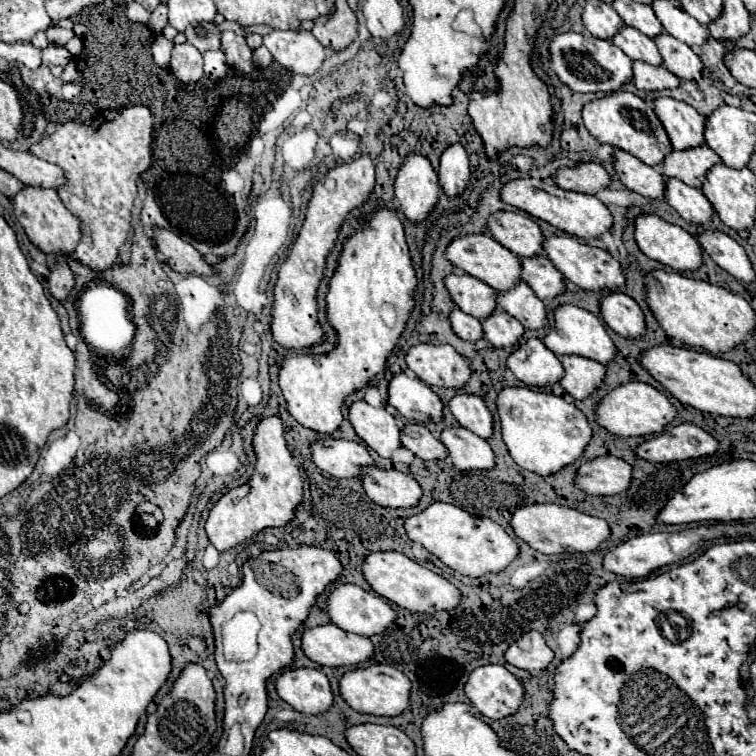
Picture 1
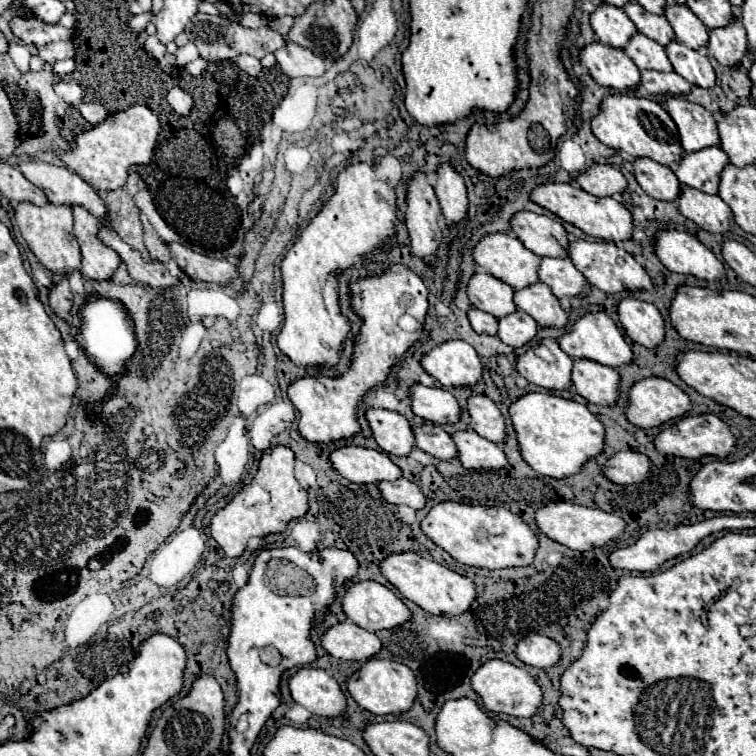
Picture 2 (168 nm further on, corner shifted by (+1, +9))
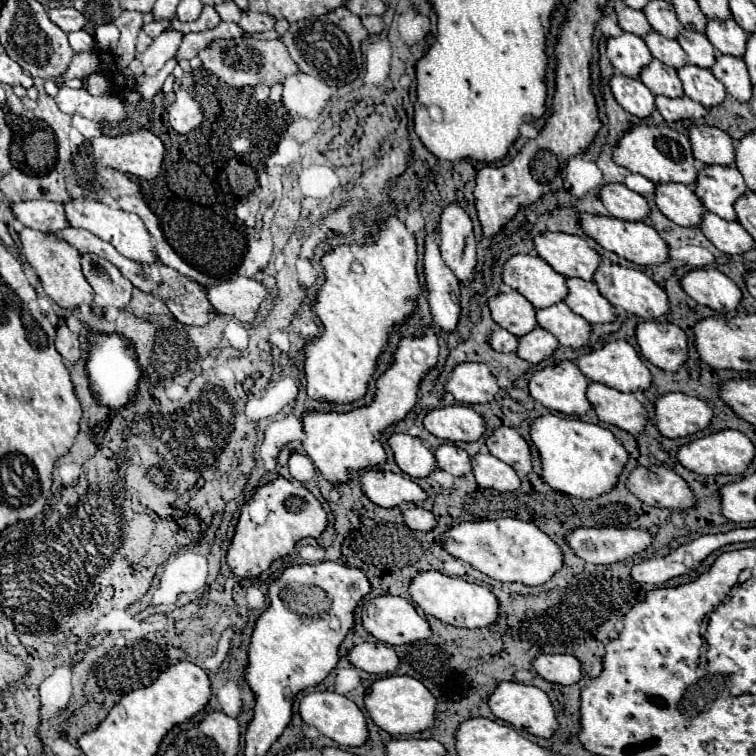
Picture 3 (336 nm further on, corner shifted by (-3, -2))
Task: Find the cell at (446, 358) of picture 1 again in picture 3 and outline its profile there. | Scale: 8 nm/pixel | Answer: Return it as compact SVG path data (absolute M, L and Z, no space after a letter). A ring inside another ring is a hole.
M472 361L458 363L450 371L444 387L448 393L454 395L458 403L468 405L492 401L500 389L488 367L484 363L472 363Z

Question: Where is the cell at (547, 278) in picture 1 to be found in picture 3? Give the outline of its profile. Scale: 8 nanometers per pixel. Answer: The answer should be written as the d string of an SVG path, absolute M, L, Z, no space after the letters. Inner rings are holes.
M566 279L568 295L564 303L588 323L608 323L614 321L614 313L610 303L600 295L598 287L592 281L584 279Z

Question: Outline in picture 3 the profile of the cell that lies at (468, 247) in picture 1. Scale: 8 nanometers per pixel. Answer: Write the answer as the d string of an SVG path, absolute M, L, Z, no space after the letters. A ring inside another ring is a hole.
M512 255L502 267L502 281L538 309L564 301L568 293L566 277L534 255Z

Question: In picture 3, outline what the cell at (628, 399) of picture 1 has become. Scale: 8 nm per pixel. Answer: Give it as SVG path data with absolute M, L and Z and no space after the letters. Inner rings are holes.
M684 393L660 395L654 403L654 421L662 437L686 437L702 431L712 419L706 401Z

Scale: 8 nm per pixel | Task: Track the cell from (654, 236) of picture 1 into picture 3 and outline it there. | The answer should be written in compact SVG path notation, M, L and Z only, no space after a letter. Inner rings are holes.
M716 267L692 269L680 279L680 285L694 301L724 315L734 315L742 299L736 283Z

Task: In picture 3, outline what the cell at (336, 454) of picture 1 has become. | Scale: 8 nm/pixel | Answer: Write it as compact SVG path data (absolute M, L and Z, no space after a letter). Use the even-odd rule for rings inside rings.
M374 469L362 471L360 485L364 495L380 507L420 503L428 497L424 489L418 483L414 483L410 477L392 471L374 471Z

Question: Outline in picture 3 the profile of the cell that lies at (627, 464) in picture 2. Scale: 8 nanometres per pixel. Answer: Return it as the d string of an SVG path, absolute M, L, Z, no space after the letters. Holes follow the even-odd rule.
M636 467L626 479L626 487L652 507L688 509L694 505L694 493L686 481L664 467Z

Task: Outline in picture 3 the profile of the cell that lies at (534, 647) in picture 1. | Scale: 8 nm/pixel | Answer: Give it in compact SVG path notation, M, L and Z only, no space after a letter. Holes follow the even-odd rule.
M544 653L544 655L538 655L532 661L532 665L534 665L534 671L550 683L572 685L582 677L580 661L574 655Z

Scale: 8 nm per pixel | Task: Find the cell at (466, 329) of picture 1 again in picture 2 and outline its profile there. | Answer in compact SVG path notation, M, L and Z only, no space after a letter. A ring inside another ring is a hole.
M472 308L472 310L468 312L468 318L470 318L472 328L474 328L478 334L496 336L496 332L498 332L498 320L496 320L492 314Z

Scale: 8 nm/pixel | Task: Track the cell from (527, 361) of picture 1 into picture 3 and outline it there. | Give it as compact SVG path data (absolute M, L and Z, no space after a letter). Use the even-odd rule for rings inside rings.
M572 361L556 367L544 367L530 379L530 395L544 407L564 415L584 415L590 409L586 399L588 379Z

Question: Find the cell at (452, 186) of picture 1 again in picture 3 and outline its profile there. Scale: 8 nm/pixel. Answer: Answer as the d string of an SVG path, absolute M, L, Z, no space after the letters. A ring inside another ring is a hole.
M450 203L442 211L440 251L444 263L460 281L472 279L472 269L476 267L476 235L468 213L458 203Z

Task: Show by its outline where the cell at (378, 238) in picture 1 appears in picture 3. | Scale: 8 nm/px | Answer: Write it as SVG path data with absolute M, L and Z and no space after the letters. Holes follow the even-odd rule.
M428 323L418 337L400 337L398 349L394 353L394 361L390 367L378 377L374 401L366 407L352 409L348 413L326 413L308 409L302 415L304 423L304 441L302 447L306 455L312 459L314 467L330 481L340 483L350 477L350 471L368 469L372 465L380 465L386 461L386 453L380 445L380 433L392 423L406 417L406 413L414 407L420 379L432 369L438 361L438 335L436 329Z

